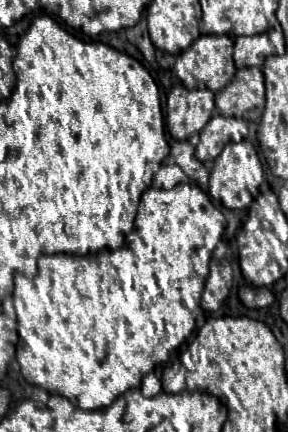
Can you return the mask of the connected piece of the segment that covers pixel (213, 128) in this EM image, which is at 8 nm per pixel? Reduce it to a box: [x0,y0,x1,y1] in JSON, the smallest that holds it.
[195,114,247,162]

